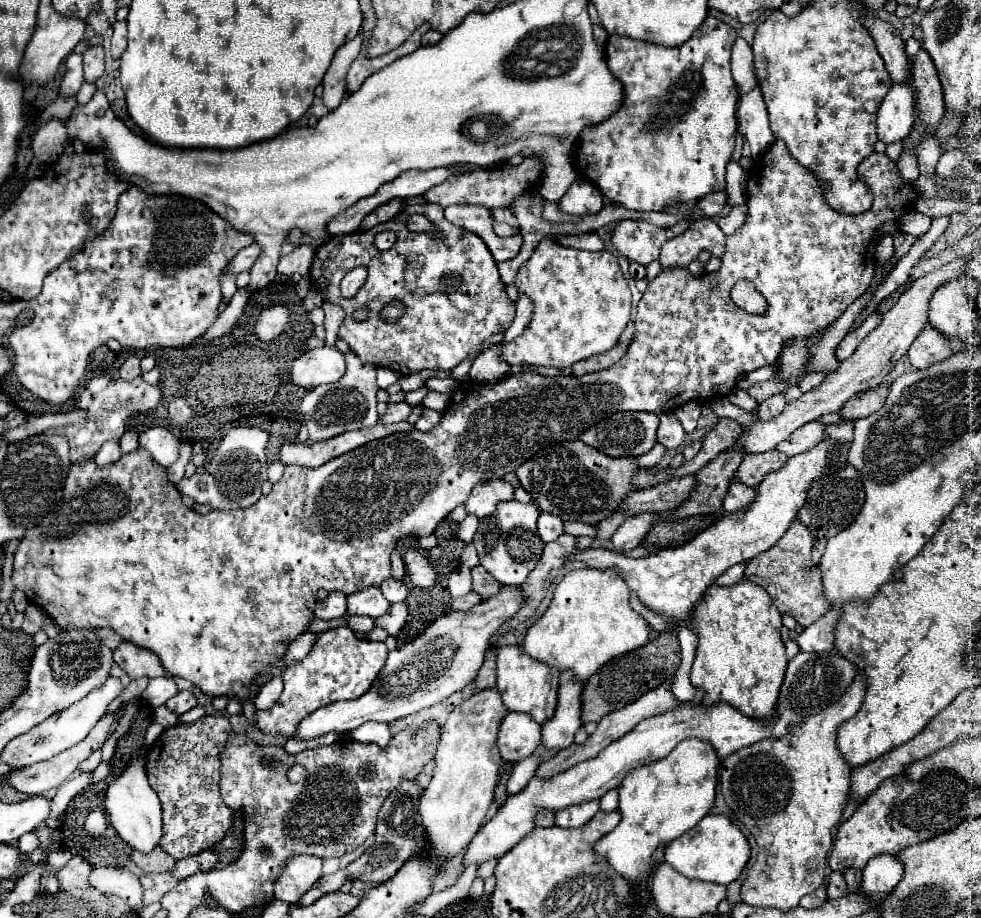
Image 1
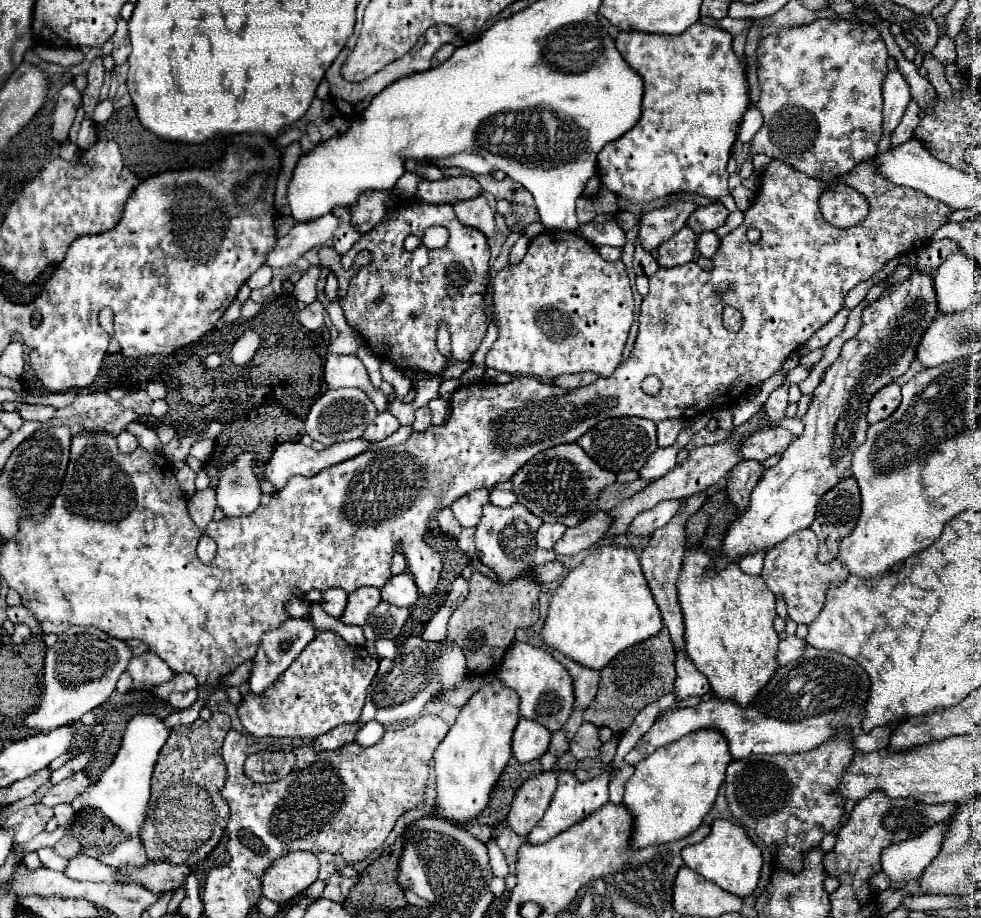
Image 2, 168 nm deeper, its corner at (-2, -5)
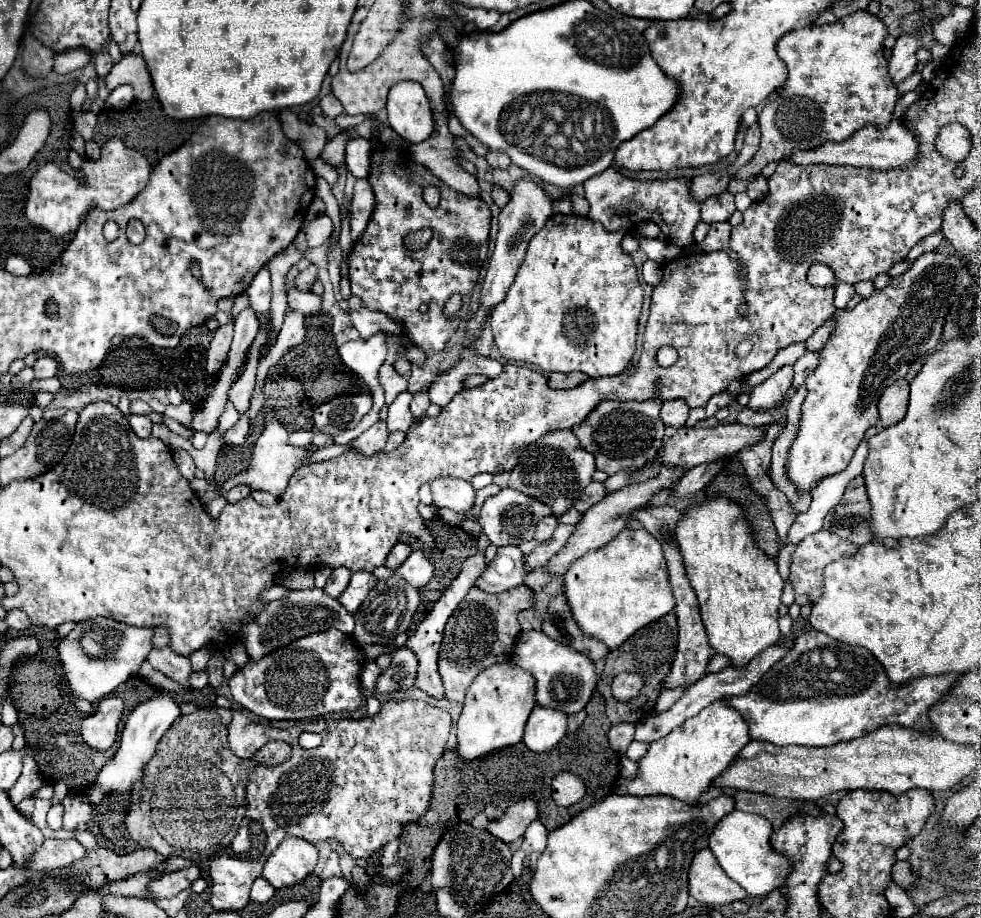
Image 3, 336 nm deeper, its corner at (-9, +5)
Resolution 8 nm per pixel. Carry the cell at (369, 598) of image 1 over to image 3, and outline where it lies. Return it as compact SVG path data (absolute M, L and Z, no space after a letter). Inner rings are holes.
M355 572L351 574L351 582L347 586L347 590L343 592L343 596L339 598L339 602L345 606L347 612L355 614L361 606L361 602L367 598L369 590L373 590L377 584L377 578L371 572Z

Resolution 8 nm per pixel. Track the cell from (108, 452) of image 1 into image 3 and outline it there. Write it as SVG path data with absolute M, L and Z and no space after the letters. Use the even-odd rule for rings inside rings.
M131 416L131 418L129 418L129 424L131 424L133 432L135 432L139 438L151 436L151 426L153 426L153 422L151 422L147 416Z

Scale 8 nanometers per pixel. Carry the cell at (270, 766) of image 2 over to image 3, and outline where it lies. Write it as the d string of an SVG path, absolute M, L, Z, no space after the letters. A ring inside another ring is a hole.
M199 708L189 716L179 716L177 722L167 730L165 738L159 742L159 750L155 758L147 764L143 782L131 794L131 808L125 818L127 832L137 840L143 848L153 848L165 858L183 856L191 862L199 862L203 858L211 858L219 854L223 848L231 844L237 834L239 822L245 814L245 784L255 766L279 766L291 756L291 746L287 742L271 740L265 746L261 756L243 760L231 754L227 746L227 726L231 722L231 708Z

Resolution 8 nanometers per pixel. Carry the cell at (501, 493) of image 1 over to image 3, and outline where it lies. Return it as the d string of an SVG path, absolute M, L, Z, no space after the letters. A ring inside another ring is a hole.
M437 478L431 482L433 502L439 508L451 508L455 512L469 512L475 504L475 488L467 480Z

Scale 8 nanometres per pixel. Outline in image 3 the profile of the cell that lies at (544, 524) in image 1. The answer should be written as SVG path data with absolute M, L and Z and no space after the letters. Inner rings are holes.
M551 514L551 516L547 516L547 518L543 518L543 520L537 524L537 530L535 530L535 540L545 542L547 538L551 538L551 536L553 536L555 528L557 528L557 518L555 518L553 514Z

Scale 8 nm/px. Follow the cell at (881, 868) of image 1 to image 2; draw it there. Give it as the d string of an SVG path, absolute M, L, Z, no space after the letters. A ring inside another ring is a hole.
M934 824L920 836L894 844L882 852L882 872L890 876L894 884L918 878L926 866L938 856L946 832L944 824Z

